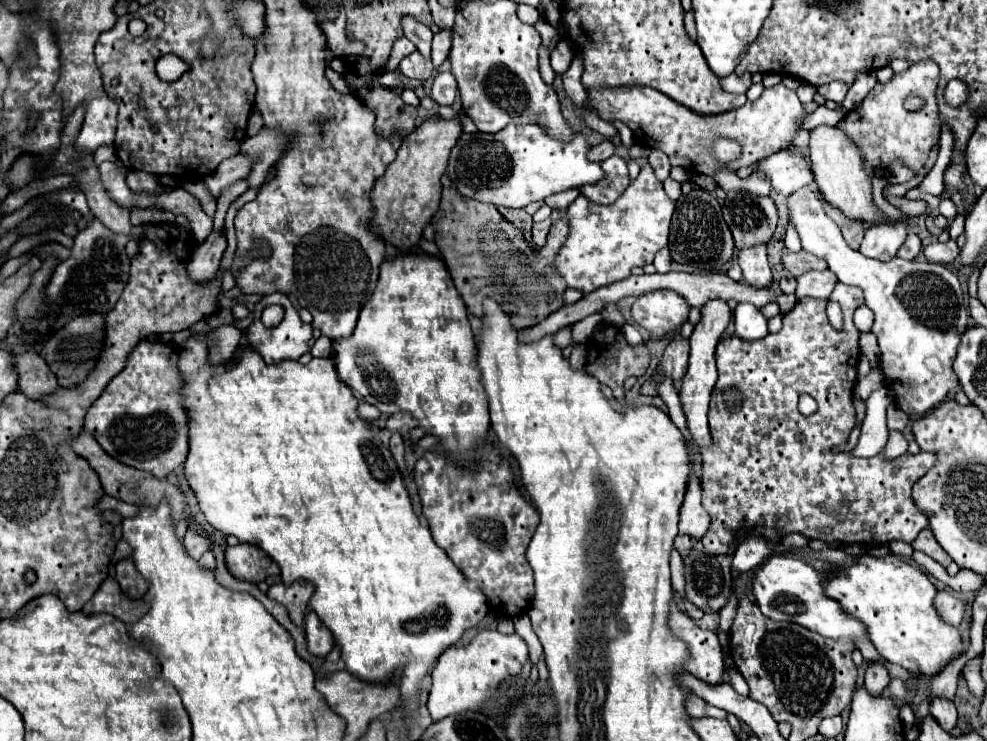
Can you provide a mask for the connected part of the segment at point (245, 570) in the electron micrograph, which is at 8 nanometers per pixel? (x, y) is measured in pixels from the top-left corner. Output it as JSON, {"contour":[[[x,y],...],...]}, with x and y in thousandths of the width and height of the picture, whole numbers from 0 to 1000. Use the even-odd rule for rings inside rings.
{"contour":[[[241,733],[239,738],[229,738],[229,765],[231,771],[245,784],[263,787],[274,776],[282,776],[282,762],[265,746],[259,735]]]}

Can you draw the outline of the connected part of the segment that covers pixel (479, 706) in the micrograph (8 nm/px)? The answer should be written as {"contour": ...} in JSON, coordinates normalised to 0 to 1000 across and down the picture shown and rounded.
{"contour":[[[486,852],[472,870],[452,876],[438,903],[438,930],[434,941],[434,960],[440,973],[470,960],[488,960],[492,949],[503,941],[505,922],[513,914],[525,911],[535,892],[535,873],[529,860],[509,857],[505,852]]]}

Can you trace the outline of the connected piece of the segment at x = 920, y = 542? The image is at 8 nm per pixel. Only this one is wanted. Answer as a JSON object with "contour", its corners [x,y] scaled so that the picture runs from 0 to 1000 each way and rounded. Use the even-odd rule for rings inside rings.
{"contour":[[[942,714],[932,717],[932,722],[926,727],[924,738],[926,738],[928,744],[934,744],[934,746],[942,749],[942,752],[944,752],[946,757],[950,757],[954,765],[960,765],[960,762],[965,760],[965,754],[963,754],[960,746],[950,735],[950,730],[948,730],[948,725],[946,725],[946,719],[944,719]]]}

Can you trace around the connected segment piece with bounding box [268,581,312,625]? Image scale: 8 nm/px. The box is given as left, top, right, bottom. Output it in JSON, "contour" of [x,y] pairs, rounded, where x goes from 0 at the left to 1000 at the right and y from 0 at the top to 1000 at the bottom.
{"contour":[[[300,784],[294,792],[288,792],[286,787],[282,787],[272,795],[272,806],[282,811],[284,816],[290,816],[292,827],[296,827],[298,822],[298,843],[308,841],[314,803],[316,803],[316,789],[312,784]]]}

